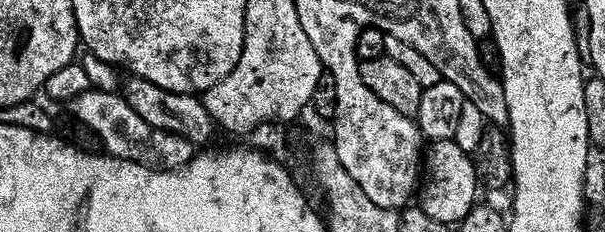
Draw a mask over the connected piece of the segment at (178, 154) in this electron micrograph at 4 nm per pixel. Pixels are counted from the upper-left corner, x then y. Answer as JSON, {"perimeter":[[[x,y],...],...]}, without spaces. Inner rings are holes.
{"perimeter":[[[90,87],[78,97],[68,102],[67,108],[90,129],[97,133],[102,141],[104,152],[111,157],[121,157],[125,161],[138,161],[151,169],[179,169],[189,164],[195,156],[195,147],[174,133],[165,133],[162,129],[152,129],[131,107],[127,107],[120,92],[108,93]]]}

